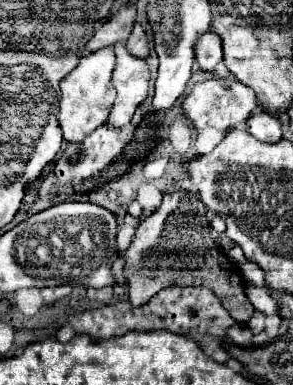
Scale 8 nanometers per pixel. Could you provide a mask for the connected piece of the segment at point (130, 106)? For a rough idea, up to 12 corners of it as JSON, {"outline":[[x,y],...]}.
{"outline":[[116,45],[118,97],[108,129],[130,123],[148,95],[148,65]]}

